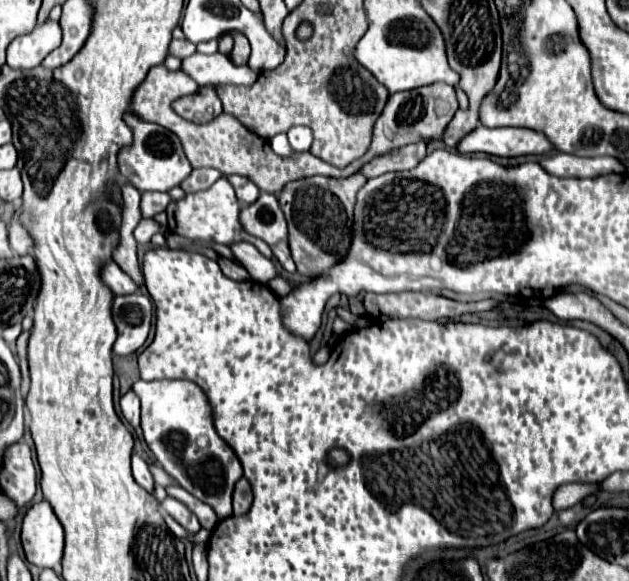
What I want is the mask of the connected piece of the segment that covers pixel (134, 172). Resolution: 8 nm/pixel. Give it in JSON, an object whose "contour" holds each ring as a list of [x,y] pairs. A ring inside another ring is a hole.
{"contour":[[[127,114],[127,122],[131,124],[131,128],[135,132],[135,144],[131,148],[125,148],[123,152],[119,152],[121,176],[141,192],[153,192],[153,190],[169,192],[171,188],[179,186],[193,170],[183,152],[183,144],[179,140],[179,136],[175,136],[171,130],[167,130],[159,124],[145,122],[133,114]]]}

